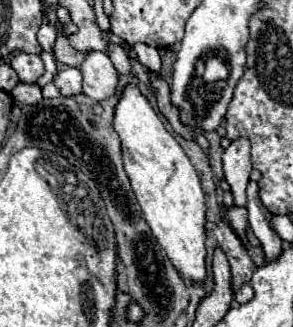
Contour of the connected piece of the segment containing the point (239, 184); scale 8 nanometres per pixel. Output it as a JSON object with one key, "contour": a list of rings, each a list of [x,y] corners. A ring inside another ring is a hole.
{"contour":[[[233,141],[225,151],[223,151],[223,173],[225,181],[231,187],[233,193],[233,205],[235,207],[245,207],[247,205],[247,183],[249,183],[249,173],[251,173],[251,159],[249,159],[249,141]]]}

